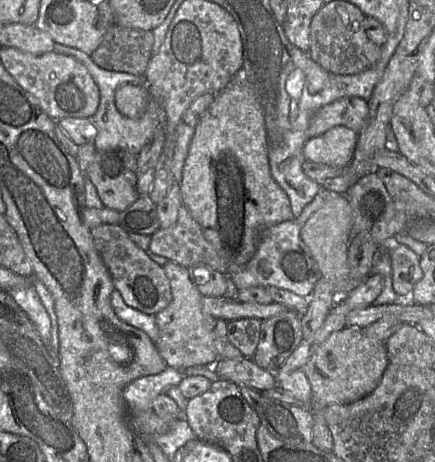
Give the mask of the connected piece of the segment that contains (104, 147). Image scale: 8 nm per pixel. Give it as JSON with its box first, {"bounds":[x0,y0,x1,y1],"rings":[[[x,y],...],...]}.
{"bounds":[54,43,165,155],"rings":[[[54,43],[56,53],[69,55],[80,61],[89,71],[100,92],[99,105],[95,114],[89,118],[96,127],[96,136],[93,144],[97,151],[109,151],[115,149],[124,149],[138,155],[143,146],[150,141],[155,129],[163,125],[165,133],[165,111],[161,103],[150,96],[147,107],[143,115],[138,119],[131,119],[122,115],[115,106],[115,91],[122,84],[146,85],[144,76],[133,75],[126,72],[116,72],[99,67],[91,57],[85,52],[69,47],[60,43]]]}

